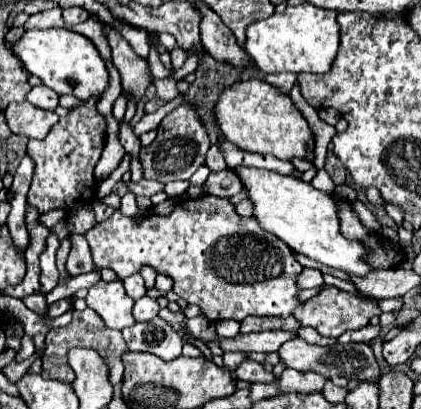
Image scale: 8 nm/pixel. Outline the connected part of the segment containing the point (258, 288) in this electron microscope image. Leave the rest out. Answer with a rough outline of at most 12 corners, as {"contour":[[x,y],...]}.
{"contour":[[227,198],[85,238],[123,280],[151,266],[211,322],[289,316],[303,266]]}

